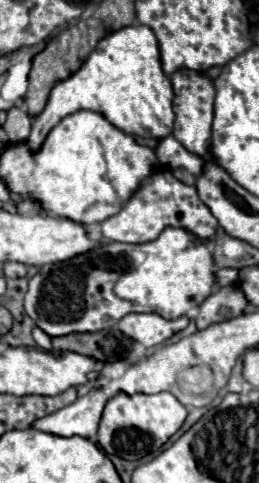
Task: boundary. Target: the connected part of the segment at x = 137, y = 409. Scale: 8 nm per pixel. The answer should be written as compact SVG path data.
M168 391L156 395L126 395L118 393L110 399L102 413L102 425L98 427L98 445L108 455L136 461L148 453L156 453L162 445L182 427L186 419L186 407Z

